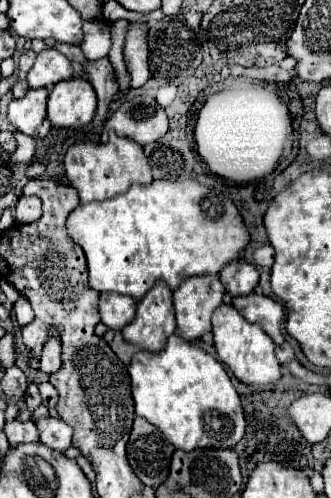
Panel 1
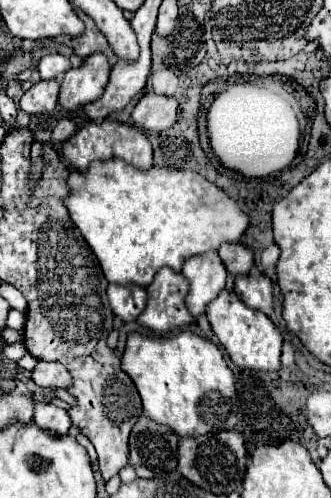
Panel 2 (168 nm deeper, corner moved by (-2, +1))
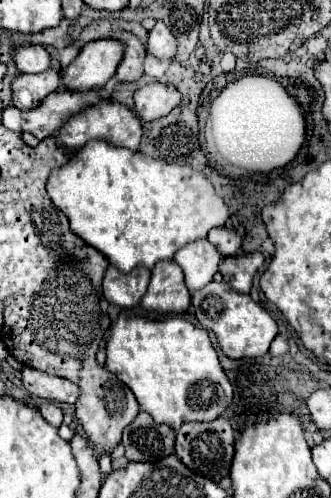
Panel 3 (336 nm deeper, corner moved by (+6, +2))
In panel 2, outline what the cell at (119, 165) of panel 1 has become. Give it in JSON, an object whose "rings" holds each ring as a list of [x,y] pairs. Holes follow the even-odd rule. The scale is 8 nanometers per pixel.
{"rings":[[[104,120],[100,124],[96,122],[88,122],[86,126],[82,126],[78,132],[74,132],[62,146],[62,154],[68,160],[68,164],[80,172],[84,172],[90,162],[98,160],[108,160],[108,158],[120,158],[140,170],[148,170],[152,166],[152,146],[148,136],[144,134],[144,130],[140,130],[138,126],[132,124],[124,124],[118,120]]]}

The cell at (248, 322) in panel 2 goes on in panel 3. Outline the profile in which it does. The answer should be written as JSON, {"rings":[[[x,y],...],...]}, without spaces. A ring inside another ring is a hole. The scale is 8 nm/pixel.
{"rings":[[[212,281],[204,289],[192,295],[192,305],[196,309],[196,319],[208,331],[214,331],[222,353],[230,359],[258,359],[268,353],[270,343],[274,341],[278,327],[274,319],[262,309],[258,303],[250,299],[250,295],[236,293],[226,281]]]}

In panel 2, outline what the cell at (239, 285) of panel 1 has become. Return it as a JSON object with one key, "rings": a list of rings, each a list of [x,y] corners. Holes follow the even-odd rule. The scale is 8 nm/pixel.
{"rings":[[[234,242],[234,244],[224,244],[220,246],[218,250],[228,274],[232,276],[238,276],[238,274],[248,274],[250,272],[250,266],[254,264],[254,256],[252,256],[252,250]]]}

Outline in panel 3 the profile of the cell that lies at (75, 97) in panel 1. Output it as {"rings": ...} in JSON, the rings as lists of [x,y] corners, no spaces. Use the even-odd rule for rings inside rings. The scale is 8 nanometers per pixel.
{"rings":[[[98,39],[86,43],[78,57],[62,71],[62,83],[70,91],[102,89],[120,63],[120,43],[112,39]]]}

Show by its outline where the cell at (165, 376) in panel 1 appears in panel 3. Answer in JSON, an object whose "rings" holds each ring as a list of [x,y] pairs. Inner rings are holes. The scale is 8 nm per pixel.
{"rings":[[[124,311],[110,327],[110,337],[106,343],[106,369],[112,371],[120,381],[124,381],[138,399],[142,411],[150,413],[156,423],[170,425],[174,431],[184,423],[214,421],[218,419],[232,401],[232,385],[218,361],[218,353],[204,329],[194,327],[182,317],[168,317],[162,321],[150,321],[144,317],[126,315]]]}

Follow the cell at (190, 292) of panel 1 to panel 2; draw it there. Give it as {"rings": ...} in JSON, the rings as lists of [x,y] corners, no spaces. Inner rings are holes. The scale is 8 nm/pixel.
{"rings":[[[214,250],[208,254],[196,254],[188,258],[188,262],[184,262],[182,266],[182,274],[190,282],[186,304],[194,316],[200,316],[208,302],[212,302],[218,296],[228,276],[224,264],[220,262],[218,252]]]}

